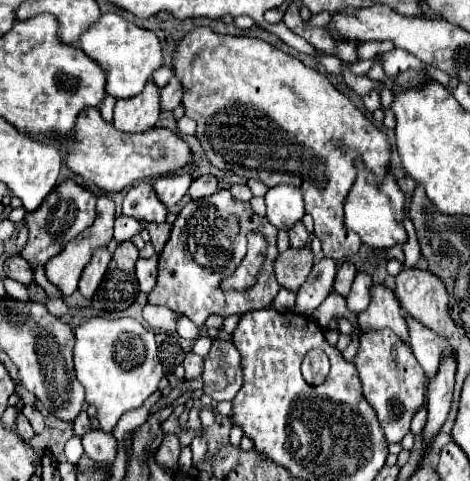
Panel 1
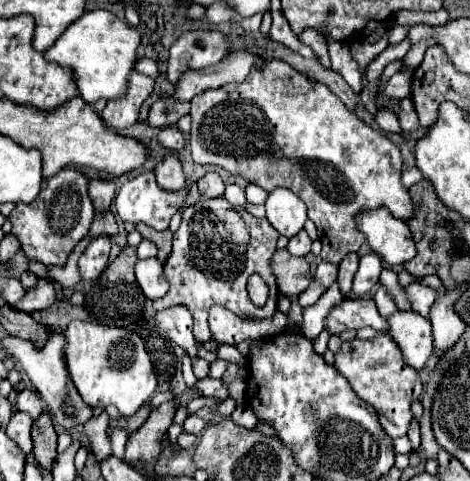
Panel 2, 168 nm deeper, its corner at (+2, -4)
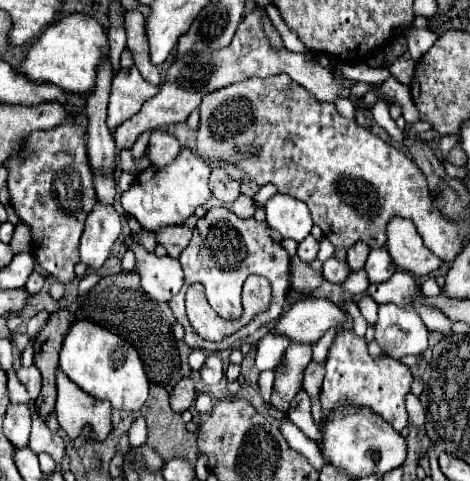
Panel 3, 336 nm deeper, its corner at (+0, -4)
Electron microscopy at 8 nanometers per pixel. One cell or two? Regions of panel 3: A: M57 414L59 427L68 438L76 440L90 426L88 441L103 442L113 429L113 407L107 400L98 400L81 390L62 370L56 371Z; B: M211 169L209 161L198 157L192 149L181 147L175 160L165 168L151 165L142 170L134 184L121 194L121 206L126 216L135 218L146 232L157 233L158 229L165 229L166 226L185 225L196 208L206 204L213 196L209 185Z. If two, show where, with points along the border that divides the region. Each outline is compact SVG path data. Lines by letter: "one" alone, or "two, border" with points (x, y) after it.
A: one
B: one

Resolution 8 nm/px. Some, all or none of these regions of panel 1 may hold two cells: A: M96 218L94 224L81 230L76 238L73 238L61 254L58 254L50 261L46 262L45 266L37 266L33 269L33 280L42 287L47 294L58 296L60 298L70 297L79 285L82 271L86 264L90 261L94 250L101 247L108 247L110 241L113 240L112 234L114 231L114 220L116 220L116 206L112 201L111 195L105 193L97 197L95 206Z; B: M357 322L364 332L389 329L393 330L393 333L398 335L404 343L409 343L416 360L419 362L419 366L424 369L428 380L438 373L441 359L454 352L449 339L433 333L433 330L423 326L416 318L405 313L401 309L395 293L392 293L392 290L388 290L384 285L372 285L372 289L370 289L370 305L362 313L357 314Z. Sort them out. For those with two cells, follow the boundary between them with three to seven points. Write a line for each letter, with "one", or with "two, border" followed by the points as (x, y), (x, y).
A: two, border (44, 266), (43, 271), (46, 279), (64, 297)
B: two, border (404, 312), (402, 314), (407, 326), (409, 342)

